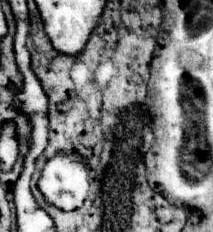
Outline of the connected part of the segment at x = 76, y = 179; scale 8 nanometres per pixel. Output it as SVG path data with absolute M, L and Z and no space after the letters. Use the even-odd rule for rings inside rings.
M56 154L42 170L38 188L46 202L62 208L80 208L88 194L88 172L78 154Z

